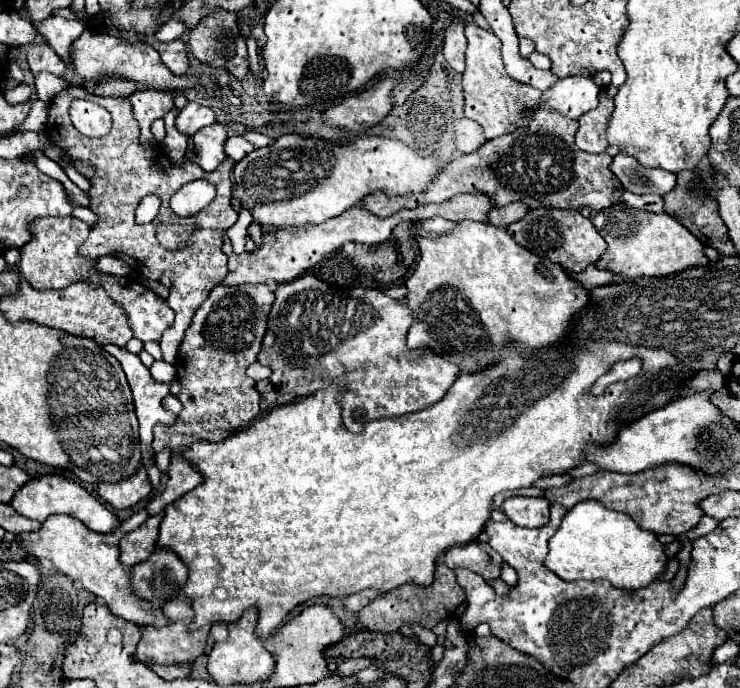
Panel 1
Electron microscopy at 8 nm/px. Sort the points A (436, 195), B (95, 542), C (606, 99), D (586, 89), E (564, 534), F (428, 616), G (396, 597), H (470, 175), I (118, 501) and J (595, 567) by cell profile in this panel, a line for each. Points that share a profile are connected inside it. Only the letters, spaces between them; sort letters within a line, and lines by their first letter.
A H
B
C
D
E J
F G
I

